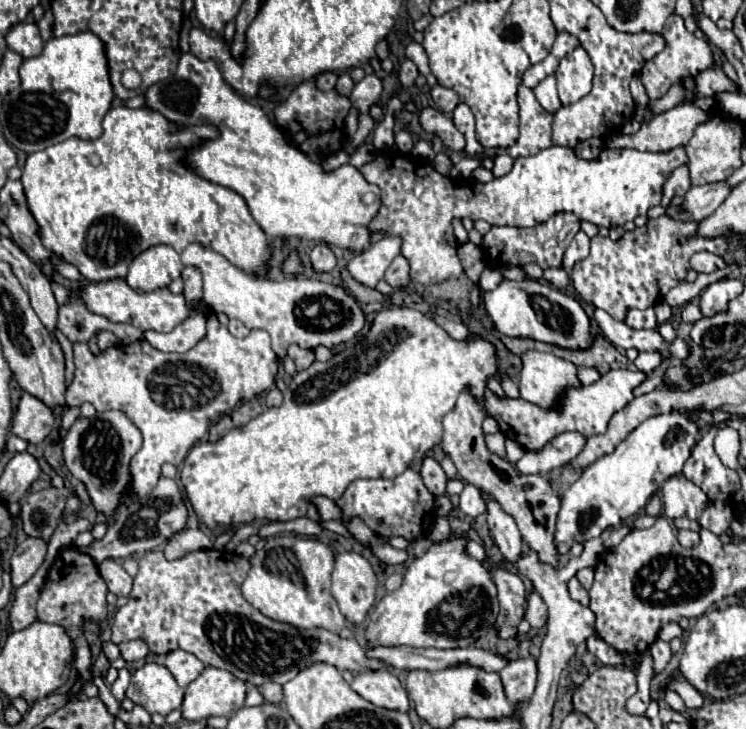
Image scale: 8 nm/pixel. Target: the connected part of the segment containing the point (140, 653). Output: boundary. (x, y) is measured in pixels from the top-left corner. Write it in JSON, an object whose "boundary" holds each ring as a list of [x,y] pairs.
{"boundary":[[[131,640],[131,642],[123,642],[119,644],[121,648],[121,656],[127,660],[127,662],[133,662],[133,660],[143,660],[147,658],[151,652],[147,648],[147,642],[145,640]]]}

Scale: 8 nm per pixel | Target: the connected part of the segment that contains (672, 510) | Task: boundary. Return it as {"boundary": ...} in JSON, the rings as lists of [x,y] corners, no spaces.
{"boundary":[[[673,476],[665,480],[661,486],[661,494],[663,494],[663,512],[669,520],[681,516],[687,516],[689,520],[699,520],[703,508],[709,502],[705,492],[685,476]]]}

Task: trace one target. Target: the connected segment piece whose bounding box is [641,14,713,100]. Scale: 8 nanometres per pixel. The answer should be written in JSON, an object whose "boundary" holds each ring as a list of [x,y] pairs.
{"boundary":[[[671,14],[667,18],[667,24],[663,28],[663,38],[667,42],[667,48],[657,54],[653,60],[649,60],[645,66],[643,66],[643,72],[641,72],[641,82],[649,94],[651,100],[659,100],[663,98],[669,88],[681,80],[683,76],[697,76],[701,70],[709,68],[713,64],[713,54],[711,54],[711,48],[707,44],[707,40],[697,40],[683,24],[683,18],[677,16],[677,14]]]}

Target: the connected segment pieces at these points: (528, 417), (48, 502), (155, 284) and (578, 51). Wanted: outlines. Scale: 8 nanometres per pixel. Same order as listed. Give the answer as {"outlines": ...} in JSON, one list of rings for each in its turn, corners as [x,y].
{"outlines":[[[[611,370],[607,374],[601,376],[601,380],[597,384],[591,386],[581,386],[581,388],[571,388],[567,390],[567,394],[563,396],[563,404],[559,410],[543,410],[523,398],[519,400],[499,400],[495,394],[491,394],[487,390],[487,400],[485,400],[485,408],[487,414],[491,414],[497,422],[501,432],[515,440],[517,444],[521,444],[525,450],[531,452],[539,452],[543,450],[555,436],[567,432],[567,430],[575,430],[581,432],[583,436],[593,436],[593,434],[603,434],[607,432],[607,424],[611,420],[611,416],[619,410],[623,410],[631,400],[633,400],[633,388],[637,384],[641,384],[645,380],[643,372],[631,372],[631,370]]],[[[49,488],[43,492],[31,492],[21,500],[21,522],[23,530],[31,538],[41,538],[49,544],[61,514],[65,510],[65,490]]],[[[157,244],[135,256],[129,266],[127,284],[135,290],[151,292],[157,288],[165,288],[173,278],[181,276],[183,264],[179,254],[165,244]]],[[[577,46],[571,54],[567,54],[557,72],[557,90],[559,90],[559,98],[563,104],[575,104],[577,100],[581,100],[585,94],[591,92],[591,84],[593,84],[593,64],[591,58],[587,56],[587,52]]]]}

